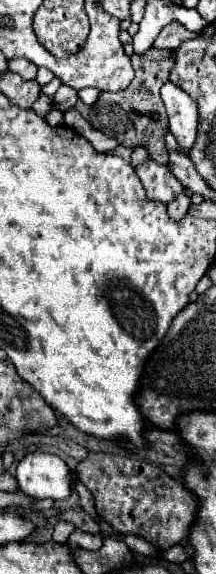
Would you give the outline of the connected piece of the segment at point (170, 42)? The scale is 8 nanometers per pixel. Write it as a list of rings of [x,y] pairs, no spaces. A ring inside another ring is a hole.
[[[168,24],[156,38],[156,48],[168,48],[168,50],[176,50],[184,40],[192,38],[192,36],[198,36],[196,32],[188,32],[182,24]]]

